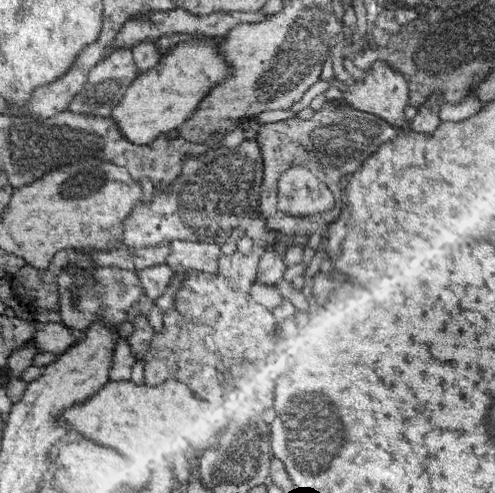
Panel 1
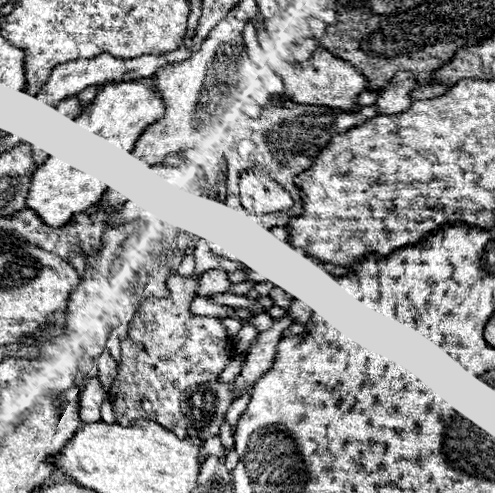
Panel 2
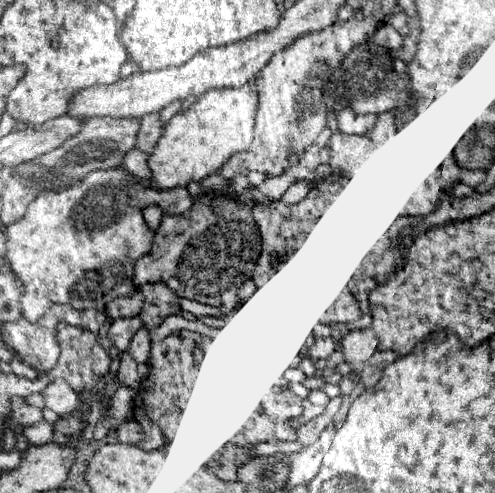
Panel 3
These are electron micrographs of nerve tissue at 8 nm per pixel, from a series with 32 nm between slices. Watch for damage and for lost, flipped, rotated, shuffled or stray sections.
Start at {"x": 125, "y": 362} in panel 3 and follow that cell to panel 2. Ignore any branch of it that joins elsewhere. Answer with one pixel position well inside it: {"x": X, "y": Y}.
{"x": 107, "y": 366}

